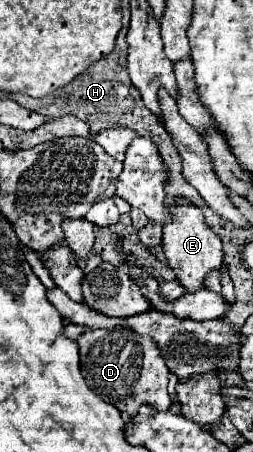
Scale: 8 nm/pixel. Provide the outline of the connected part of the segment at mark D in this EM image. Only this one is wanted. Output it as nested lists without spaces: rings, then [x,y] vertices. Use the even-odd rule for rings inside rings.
[[[66,324],[64,336],[78,342],[80,346],[80,366],[86,384],[102,396],[102,400],[114,404],[120,412],[136,416],[140,406],[148,404],[154,410],[162,412],[170,408],[170,396],[166,392],[168,368],[158,352],[158,346],[144,336],[128,328],[114,330],[90,330],[78,324]]]

